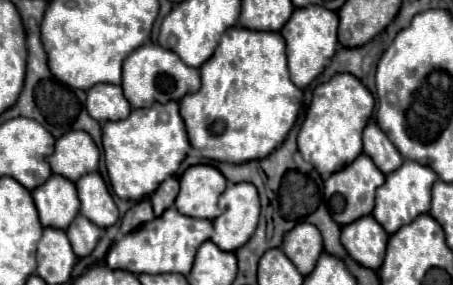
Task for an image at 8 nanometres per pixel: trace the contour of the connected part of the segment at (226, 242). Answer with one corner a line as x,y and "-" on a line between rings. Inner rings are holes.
249,182
227,184
227,190
219,198
221,214
213,220
215,232
211,242
225,250
235,252
253,236
259,220
259,196
257,188

